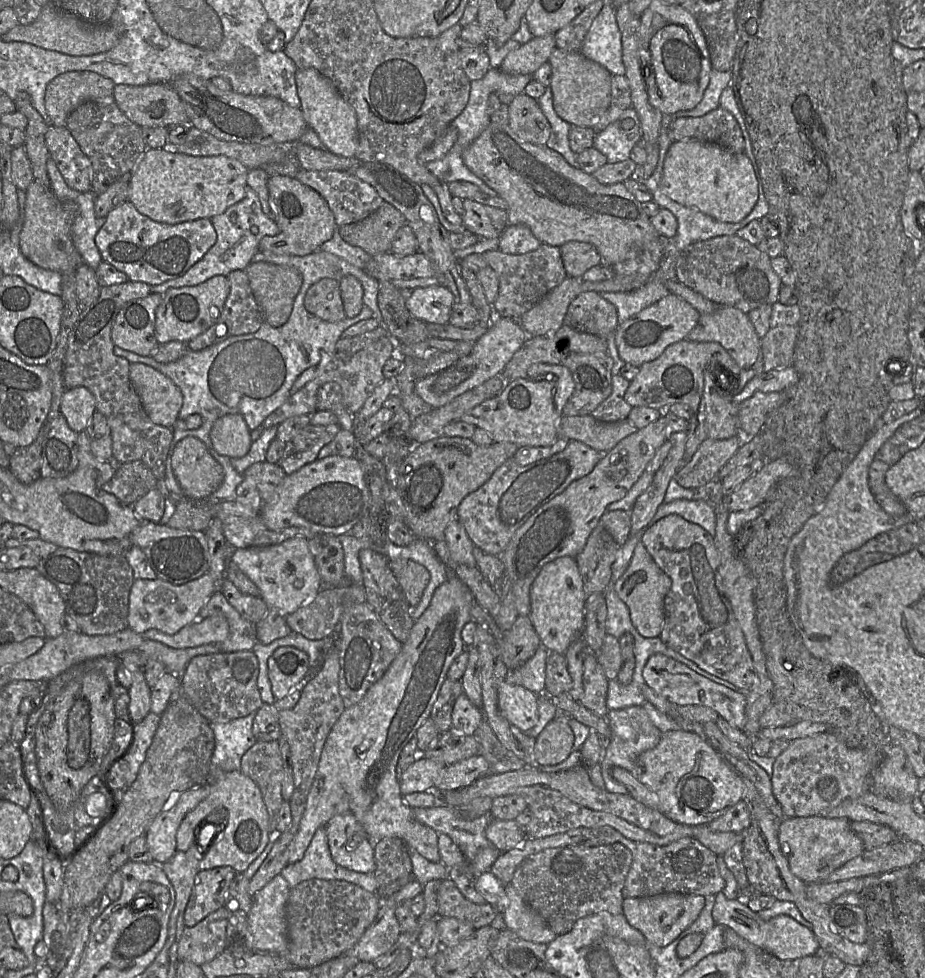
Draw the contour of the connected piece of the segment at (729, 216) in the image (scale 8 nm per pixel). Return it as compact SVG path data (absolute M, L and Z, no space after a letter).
M695 139L672 142L664 159L660 188L673 201L728 223L743 220L758 199L757 180L745 152L733 153Z

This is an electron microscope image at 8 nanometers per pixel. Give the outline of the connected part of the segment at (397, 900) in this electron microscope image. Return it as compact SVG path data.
M413 878L399 892L388 899L382 900L375 921L365 931L361 939L344 955L356 957L360 961L374 962L387 953L401 934L395 915L396 908L405 901L412 901L418 894L423 892L423 888L424 886Z

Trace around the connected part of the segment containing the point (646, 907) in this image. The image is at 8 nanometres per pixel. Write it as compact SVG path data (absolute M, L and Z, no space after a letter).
M665 893L624 899L622 911L629 925L638 930L650 943L666 947L698 918L704 905L705 897L702 895Z

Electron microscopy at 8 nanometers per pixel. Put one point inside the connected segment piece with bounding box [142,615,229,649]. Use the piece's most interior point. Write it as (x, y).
(215, 629)

